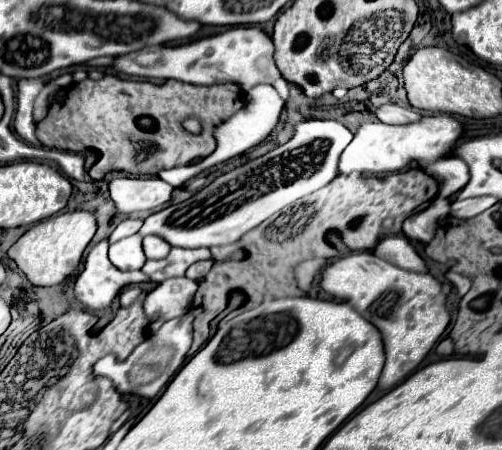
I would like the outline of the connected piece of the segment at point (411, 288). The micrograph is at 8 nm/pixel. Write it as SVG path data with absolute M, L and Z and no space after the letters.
M371 251L339 257L325 267L319 285L329 295L349 301L359 315L363 315L381 331L387 353L387 361L379 379L381 389L393 389L407 379L439 343L449 325L449 311L441 295L441 283L435 277L429 273L399 269L375 257Z

